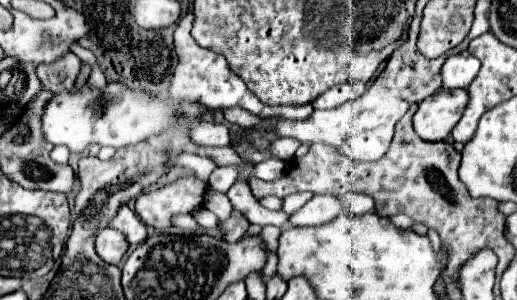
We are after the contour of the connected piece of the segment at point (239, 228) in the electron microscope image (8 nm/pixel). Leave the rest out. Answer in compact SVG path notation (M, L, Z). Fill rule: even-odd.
M233 210L231 218L229 218L227 222L223 222L223 224L221 224L223 238L225 238L227 242L237 242L237 240L239 240L239 238L243 238L243 234L247 232L247 226L249 226L247 218L245 218L239 210Z

